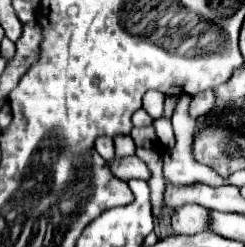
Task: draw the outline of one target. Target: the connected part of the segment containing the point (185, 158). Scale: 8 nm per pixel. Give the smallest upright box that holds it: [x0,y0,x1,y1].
[164,138,228,186]

